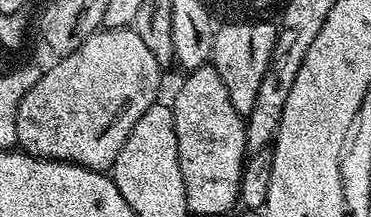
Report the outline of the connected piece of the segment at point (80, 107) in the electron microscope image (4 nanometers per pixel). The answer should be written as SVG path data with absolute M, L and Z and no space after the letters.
M135 28L106 29L91 33L74 52L59 58L41 72L38 83L26 91L16 116L16 139L19 148L33 157L47 157L53 161L69 161L97 171L111 170L118 151L126 143L134 123L146 115L150 106L157 104L160 93L162 67L142 43Z

